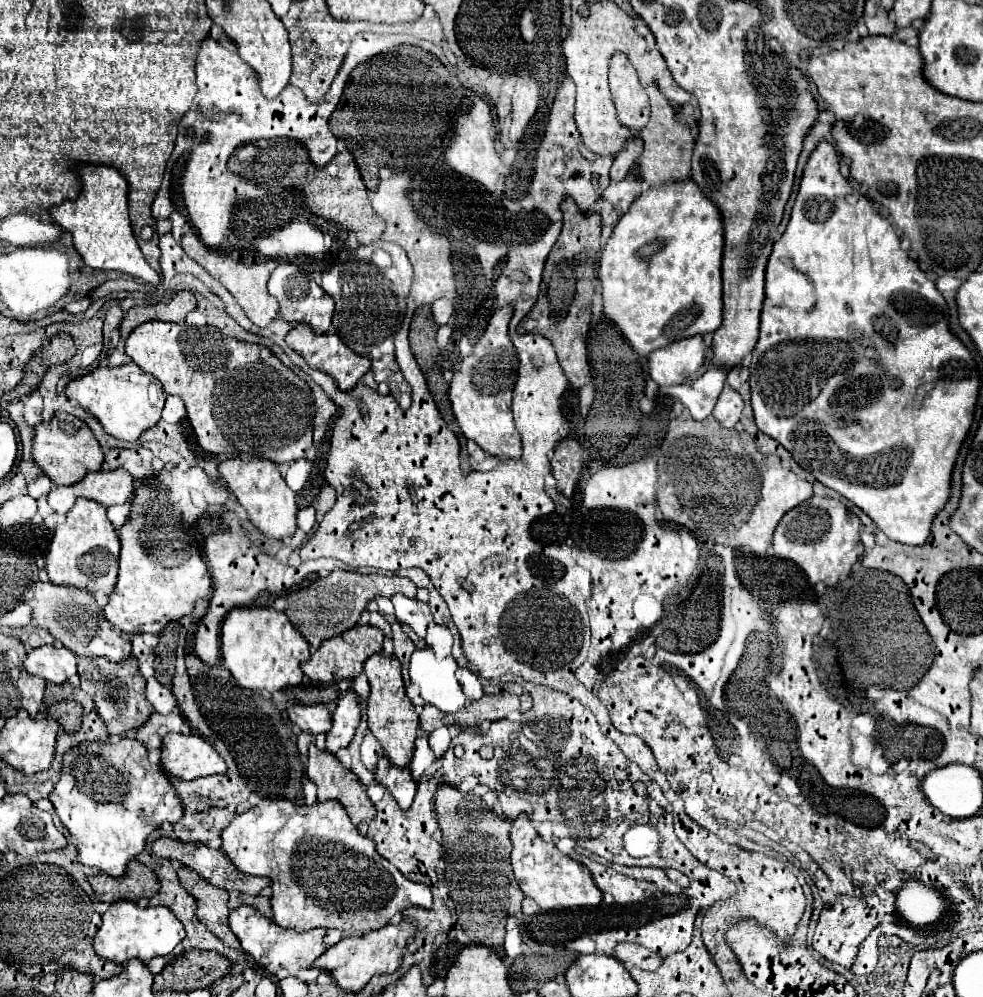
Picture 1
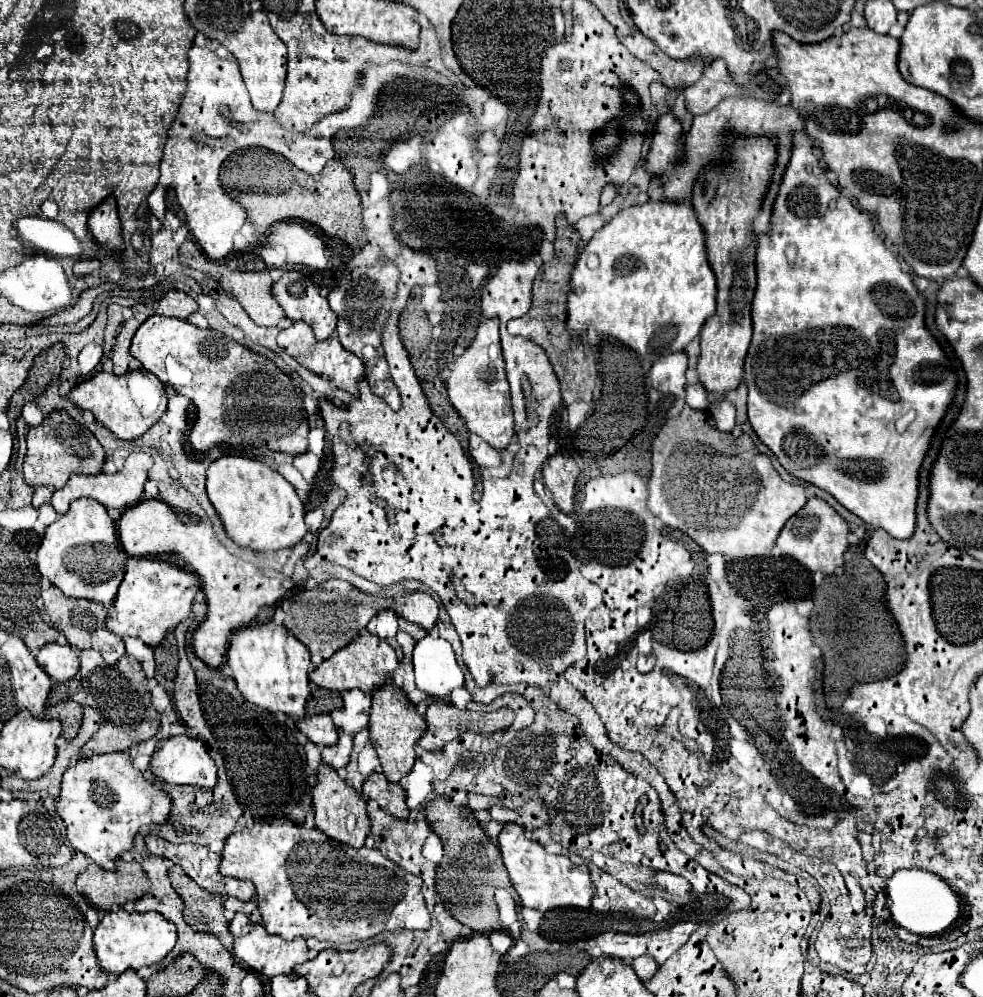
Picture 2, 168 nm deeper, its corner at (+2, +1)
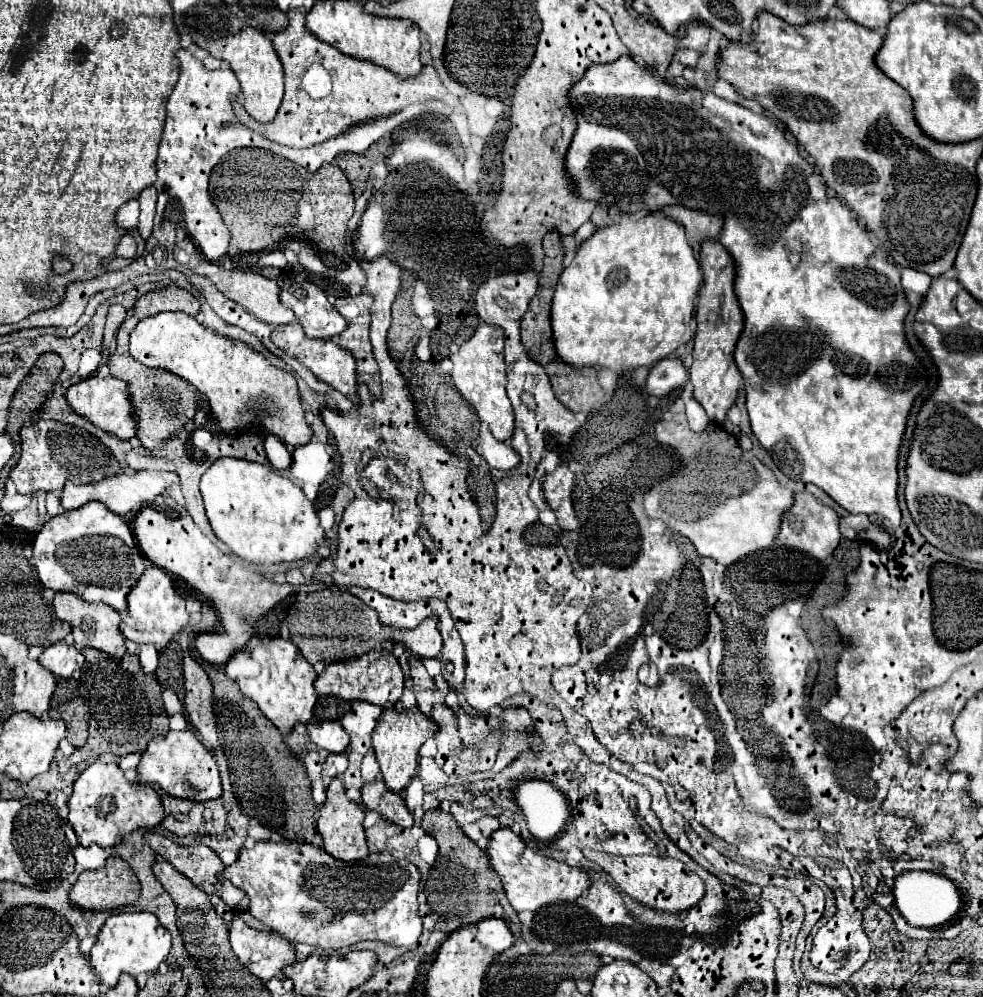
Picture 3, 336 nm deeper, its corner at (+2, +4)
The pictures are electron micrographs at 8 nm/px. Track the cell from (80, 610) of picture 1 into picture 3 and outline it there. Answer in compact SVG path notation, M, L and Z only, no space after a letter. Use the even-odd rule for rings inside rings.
M58 591L54 595L52 605L54 605L56 617L60 621L70 623L76 647L94 647L98 651L112 655L114 659L122 659L122 655L126 653L126 647L124 647L124 637L118 631L118 623L120 623L118 611L114 611L112 607L104 603L88 603L80 599L76 593L64 593L64 591Z

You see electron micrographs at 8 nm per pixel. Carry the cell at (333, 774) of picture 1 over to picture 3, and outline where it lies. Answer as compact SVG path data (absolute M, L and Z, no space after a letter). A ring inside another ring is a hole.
M332 779L330 787L326 789L326 801L320 807L320 817L318 817L318 833L324 839L324 849L340 859L346 861L358 861L368 855L366 847L366 835L364 835L364 807L362 803L354 803L346 797L346 789L340 783L340 779Z

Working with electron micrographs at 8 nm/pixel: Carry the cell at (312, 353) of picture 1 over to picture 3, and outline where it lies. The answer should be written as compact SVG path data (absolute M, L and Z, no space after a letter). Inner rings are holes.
M290 323L290 325L278 325L272 333L272 341L276 347L280 347L288 357L298 359L304 367L308 367L318 379L326 381L330 387L336 391L344 393L350 401L358 403L358 373L356 373L356 359L352 353L342 349L338 343L332 339L308 339L300 327L300 323Z

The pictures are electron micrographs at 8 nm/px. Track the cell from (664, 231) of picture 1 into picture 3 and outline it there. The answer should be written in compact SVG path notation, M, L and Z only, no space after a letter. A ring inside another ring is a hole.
M622 215L624 219L620 223L608 225L608 227L600 227L592 237L588 237L576 251L576 257L572 259L572 263L562 271L560 281L556 285L556 293L554 293L554 301L552 301L552 333L554 333L554 345L558 351L558 357L562 357L562 361L574 365L574 367L608 367L616 373L626 373L626 371L634 371L636 367L648 365L652 367L654 363L658 363L660 359L672 355L680 345L684 345L690 337L692 337L692 315L696 313L696 299L700 293L700 287L704 283L700 265L694 257L694 251L686 239L686 231L684 225L680 225L678 221L670 219L670 217L658 217L658 215L646 215L640 221L632 221L630 215Z

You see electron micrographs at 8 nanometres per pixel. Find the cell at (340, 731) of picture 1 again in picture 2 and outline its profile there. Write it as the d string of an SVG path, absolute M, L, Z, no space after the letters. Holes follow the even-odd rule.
M340 732L338 734L338 742L334 746L328 746L322 750L322 762L334 770L340 770L344 768L348 762L350 762L350 752L352 752L352 738L350 734L346 732Z

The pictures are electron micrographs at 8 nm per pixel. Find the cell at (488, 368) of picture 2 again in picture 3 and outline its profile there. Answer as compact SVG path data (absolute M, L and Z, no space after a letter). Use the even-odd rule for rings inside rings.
M478 325L474 335L460 345L456 353L450 355L454 369L452 369L452 383L460 391L460 395L476 405L476 413L480 421L486 421L492 435L498 441L508 441L514 431L514 411L510 399L506 395L506 367L504 367L504 329L498 325Z

